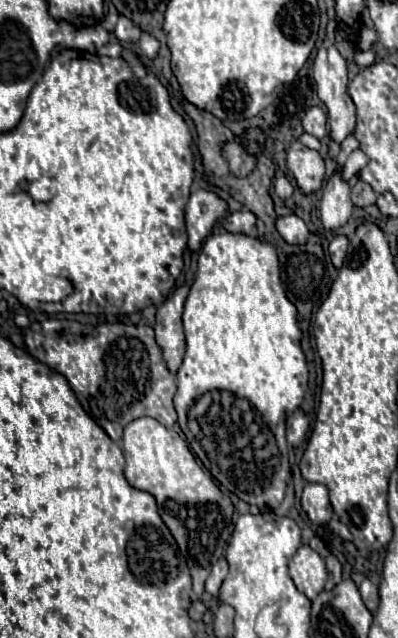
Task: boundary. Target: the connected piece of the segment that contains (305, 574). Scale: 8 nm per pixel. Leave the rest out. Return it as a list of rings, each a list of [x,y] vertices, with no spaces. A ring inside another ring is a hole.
[[[302,545],[296,551],[296,555],[288,563],[288,569],[290,569],[290,577],[292,577],[294,585],[308,599],[314,599],[320,591],[324,591],[324,583],[328,577],[324,559],[308,545]]]

